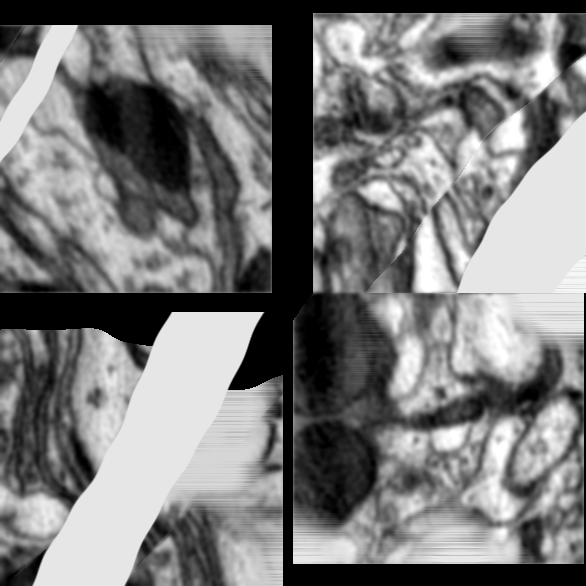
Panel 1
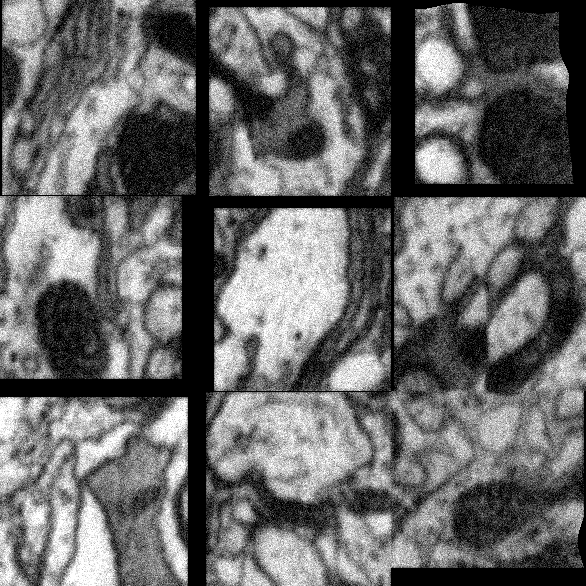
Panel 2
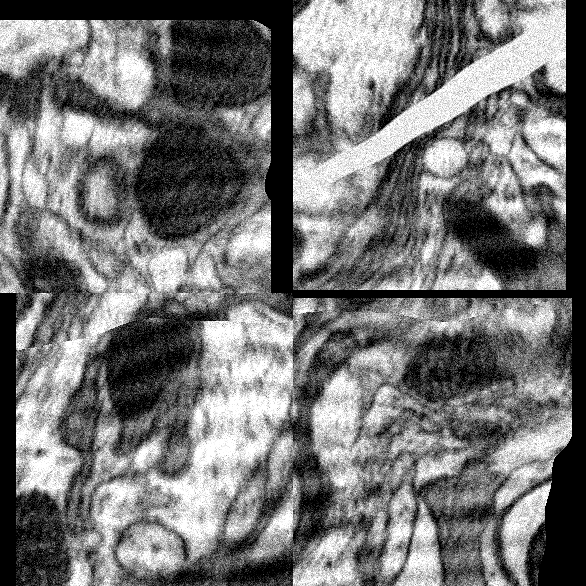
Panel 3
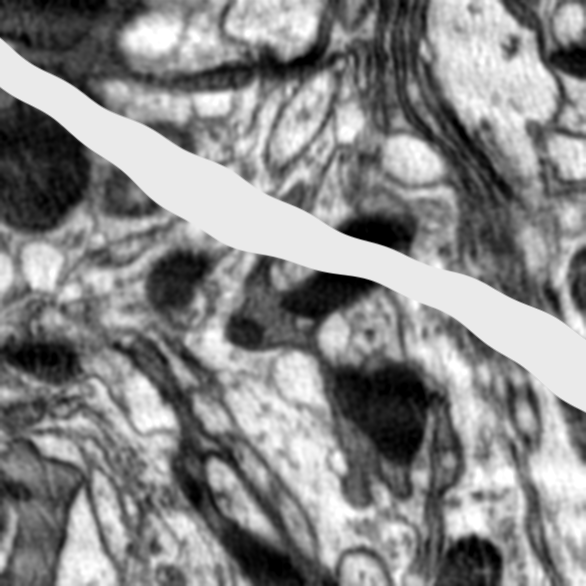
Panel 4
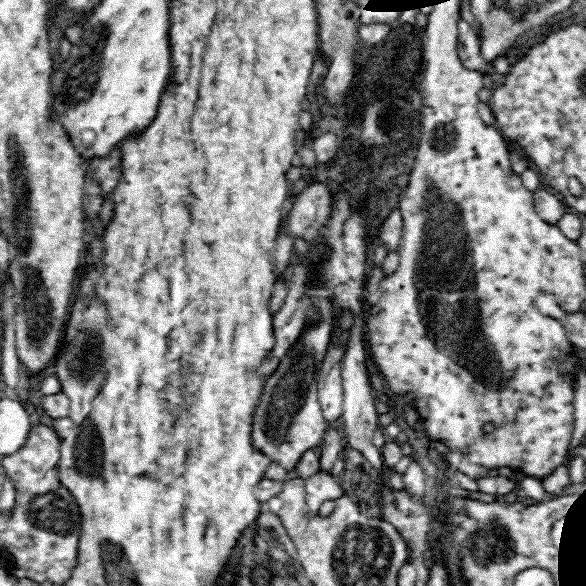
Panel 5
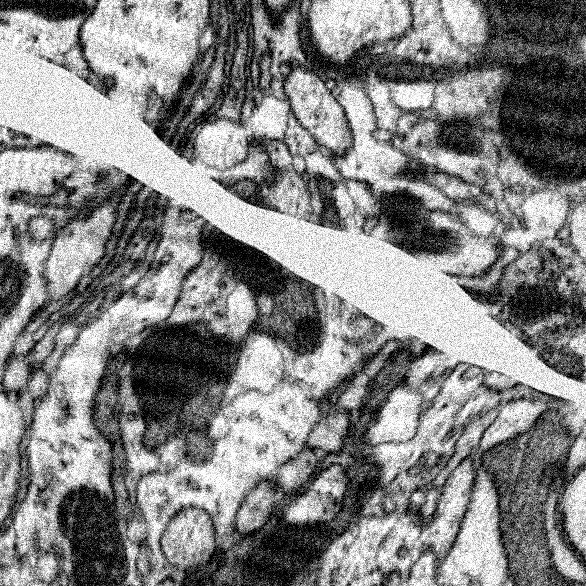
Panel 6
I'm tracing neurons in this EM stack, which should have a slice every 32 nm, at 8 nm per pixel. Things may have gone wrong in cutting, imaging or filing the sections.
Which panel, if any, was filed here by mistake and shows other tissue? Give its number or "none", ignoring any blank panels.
5

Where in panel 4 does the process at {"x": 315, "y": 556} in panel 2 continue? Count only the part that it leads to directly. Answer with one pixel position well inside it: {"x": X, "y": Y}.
{"x": 305, "y": 115}

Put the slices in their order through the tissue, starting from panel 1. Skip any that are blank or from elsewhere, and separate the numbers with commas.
1, 6, 4, 3, 2

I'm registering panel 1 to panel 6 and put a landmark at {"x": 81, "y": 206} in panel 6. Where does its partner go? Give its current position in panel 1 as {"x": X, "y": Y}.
{"x": 240, "y": 525}

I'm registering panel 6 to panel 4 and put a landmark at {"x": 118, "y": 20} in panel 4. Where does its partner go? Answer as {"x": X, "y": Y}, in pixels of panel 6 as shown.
{"x": 492, "y": 11}

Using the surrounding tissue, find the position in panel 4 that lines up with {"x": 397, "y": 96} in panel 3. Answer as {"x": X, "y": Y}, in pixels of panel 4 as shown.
{"x": 456, "y": 126}

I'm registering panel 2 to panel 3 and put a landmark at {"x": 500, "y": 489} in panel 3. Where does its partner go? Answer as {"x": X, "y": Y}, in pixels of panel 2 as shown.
{"x": 168, "y": 465}

